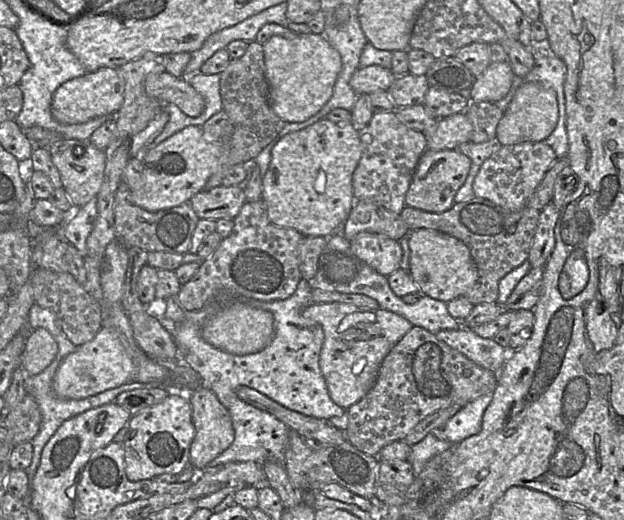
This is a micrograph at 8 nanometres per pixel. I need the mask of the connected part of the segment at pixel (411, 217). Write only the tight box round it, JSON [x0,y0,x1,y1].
[400,156,569,306]

